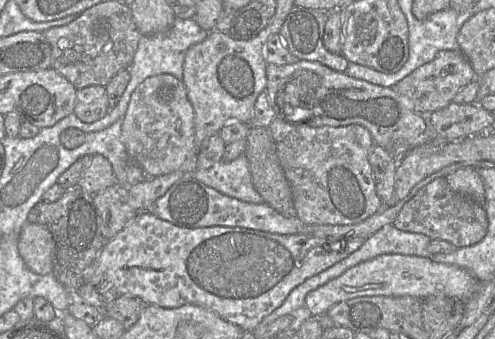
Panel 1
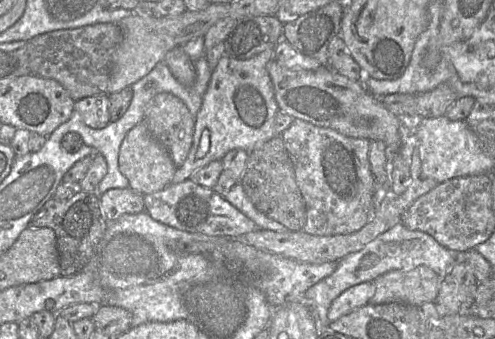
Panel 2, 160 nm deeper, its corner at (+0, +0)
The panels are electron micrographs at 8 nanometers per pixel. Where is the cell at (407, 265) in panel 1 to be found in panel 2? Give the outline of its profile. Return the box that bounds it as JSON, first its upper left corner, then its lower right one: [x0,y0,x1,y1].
[328,281,374,322]

